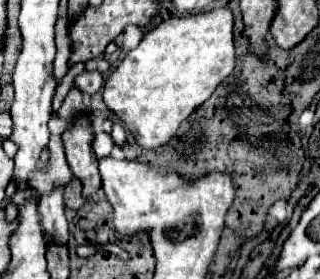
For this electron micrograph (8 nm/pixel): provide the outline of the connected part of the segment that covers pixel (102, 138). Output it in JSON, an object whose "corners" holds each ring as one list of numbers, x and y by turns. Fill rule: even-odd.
{"corners":[[96,132,96,138,94,138,94,146,92,148,94,148,94,152,96,152,98,158,104,158,104,156,110,156,112,154,112,150,116,148,116,144,114,144,114,140,112,140,110,134]]}

